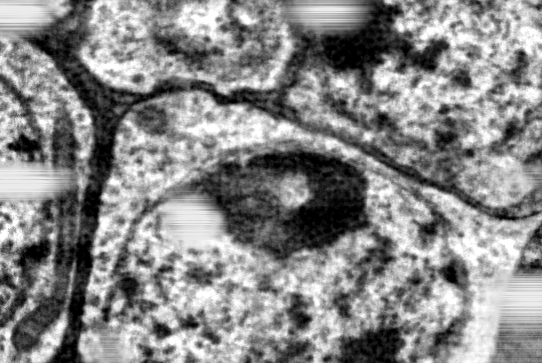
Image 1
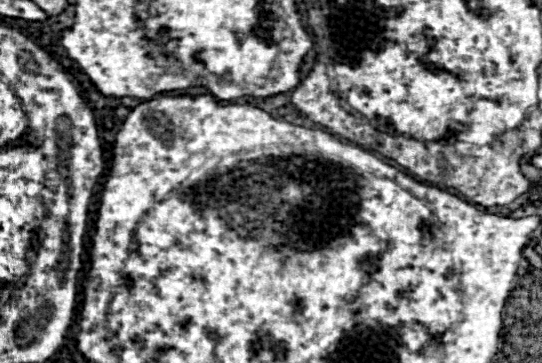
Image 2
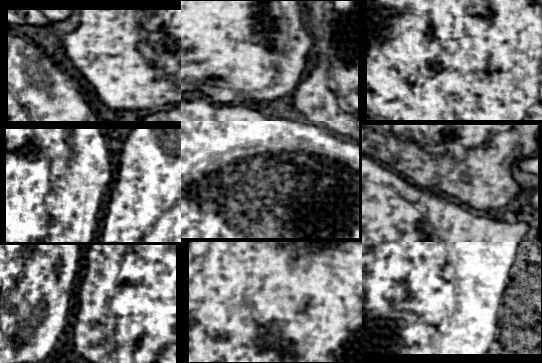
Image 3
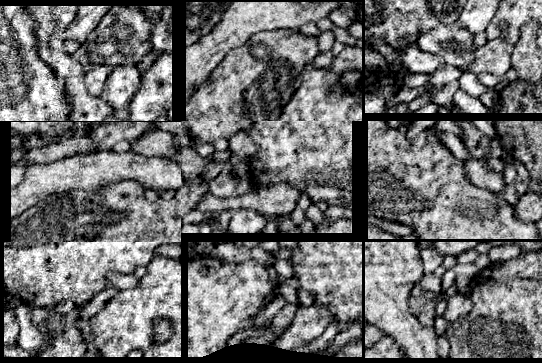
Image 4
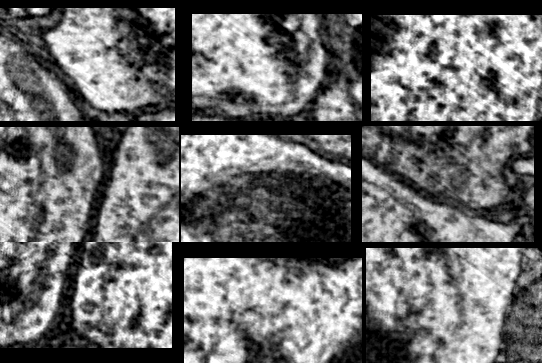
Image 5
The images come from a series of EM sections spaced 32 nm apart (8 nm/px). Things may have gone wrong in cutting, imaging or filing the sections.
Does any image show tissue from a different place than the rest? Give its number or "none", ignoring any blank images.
4

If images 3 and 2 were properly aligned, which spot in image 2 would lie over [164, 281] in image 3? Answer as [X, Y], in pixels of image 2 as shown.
[169, 278]

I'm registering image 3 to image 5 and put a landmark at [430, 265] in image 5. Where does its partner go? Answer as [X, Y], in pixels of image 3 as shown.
[424, 250]

